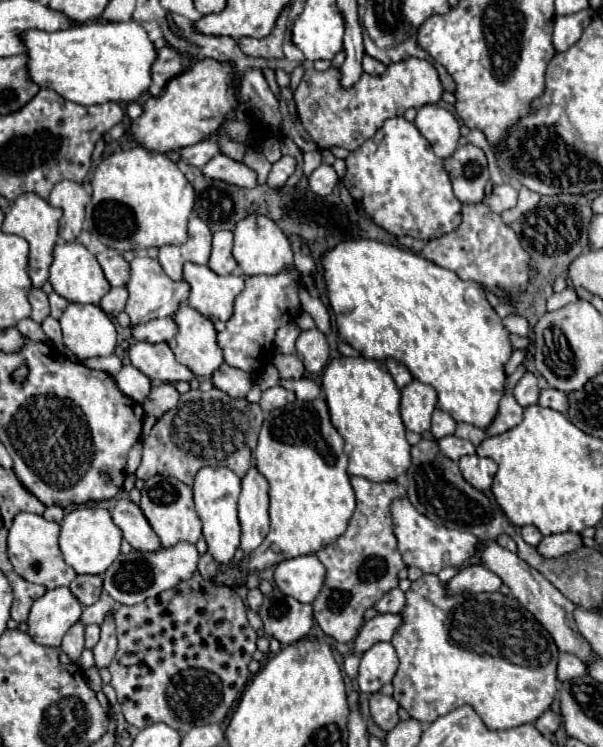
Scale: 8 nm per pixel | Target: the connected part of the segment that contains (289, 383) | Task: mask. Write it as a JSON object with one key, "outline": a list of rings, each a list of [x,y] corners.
{"outline":[[[281,378],[279,386],[287,388],[287,390],[293,390],[299,400],[315,400],[321,392],[321,388],[309,378],[299,378],[299,380],[283,380]]]}

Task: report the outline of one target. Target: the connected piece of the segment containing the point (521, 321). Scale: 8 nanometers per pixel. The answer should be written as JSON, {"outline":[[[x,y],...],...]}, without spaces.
{"outline":[[[507,316],[507,318],[503,318],[503,324],[511,334],[521,336],[521,338],[527,338],[527,334],[531,330],[527,318],[523,318],[523,316]]]}

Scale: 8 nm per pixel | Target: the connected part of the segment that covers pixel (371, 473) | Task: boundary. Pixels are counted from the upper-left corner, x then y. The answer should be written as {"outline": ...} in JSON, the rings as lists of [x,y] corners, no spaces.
{"outline":[[[363,356],[359,358],[335,358],[323,372],[323,390],[331,414],[331,422],[337,428],[337,432],[345,440],[345,454],[349,456],[349,474],[351,476],[363,476],[371,482],[393,482],[399,476],[407,472],[407,466],[411,466],[411,446],[405,438],[405,426],[399,414],[399,402],[401,392],[395,386],[387,366],[379,360],[367,360]]]}

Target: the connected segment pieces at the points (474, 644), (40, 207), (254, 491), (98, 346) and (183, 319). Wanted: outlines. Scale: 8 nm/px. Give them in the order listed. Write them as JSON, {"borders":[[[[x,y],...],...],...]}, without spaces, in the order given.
{"borders":[[[[425,574],[423,578],[411,582],[411,587],[407,592],[407,606],[403,608],[403,626],[395,632],[391,644],[393,648],[397,650],[397,656],[399,656],[399,670],[393,678],[393,688],[395,688],[395,694],[393,698],[399,702],[401,708],[405,708],[411,718],[419,720],[421,724],[423,722],[433,722],[437,720],[439,716],[459,708],[459,706],[471,706],[479,718],[483,720],[483,724],[489,728],[489,730],[507,730],[507,728],[515,728],[515,726],[521,726],[521,724],[529,724],[529,722],[535,722],[553,702],[555,694],[557,694],[557,646],[551,638],[551,634],[533,618],[533,614],[523,606],[519,604],[519,600],[515,600],[513,596],[503,596],[501,592],[483,592],[483,594],[459,594],[459,596],[447,596],[445,592],[445,583],[441,582],[435,574]]],[[[27,192],[27,194],[21,194],[13,202],[11,212],[5,216],[3,232],[5,234],[17,234],[17,236],[25,238],[31,246],[29,276],[31,276],[31,282],[33,282],[35,288],[43,288],[43,284],[49,280],[49,268],[51,268],[51,262],[53,262],[53,248],[55,248],[55,240],[57,240],[61,214],[63,214],[63,210],[51,206],[47,200],[43,200],[35,192]]],[[[253,464],[243,476],[239,496],[239,522],[241,522],[241,548],[255,550],[269,532],[269,486],[267,478],[259,474]]],[[[69,304],[59,318],[63,344],[79,358],[111,356],[117,346],[117,330],[109,316],[95,304]]],[[[183,302],[173,316],[179,324],[175,338],[175,356],[199,378],[209,378],[223,364],[223,350],[217,344],[217,330],[209,318]]]]}

